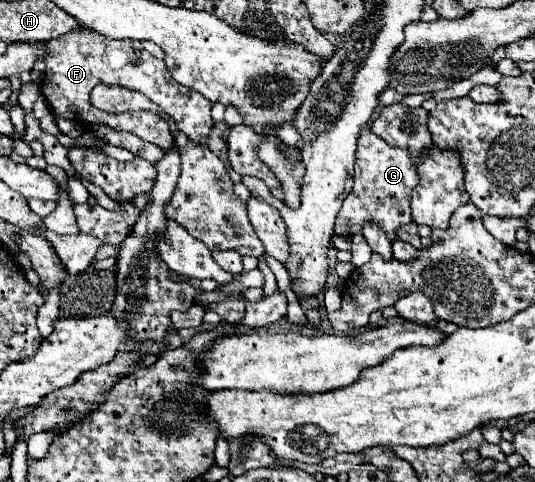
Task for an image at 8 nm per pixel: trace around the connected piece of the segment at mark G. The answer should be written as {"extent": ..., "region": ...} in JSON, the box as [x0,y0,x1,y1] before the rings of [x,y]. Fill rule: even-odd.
{"extent":[335,130,419,240],"region":[[[363,130],[359,136],[357,154],[355,154],[355,186],[351,194],[343,200],[343,206],[337,214],[335,234],[355,236],[363,230],[363,224],[371,220],[379,224],[379,228],[387,234],[389,240],[397,240],[395,230],[411,222],[409,198],[417,182],[419,178],[417,178],[417,170],[415,170],[415,162],[411,154],[407,154],[401,148],[387,146],[387,142],[383,142],[369,130]]]}

